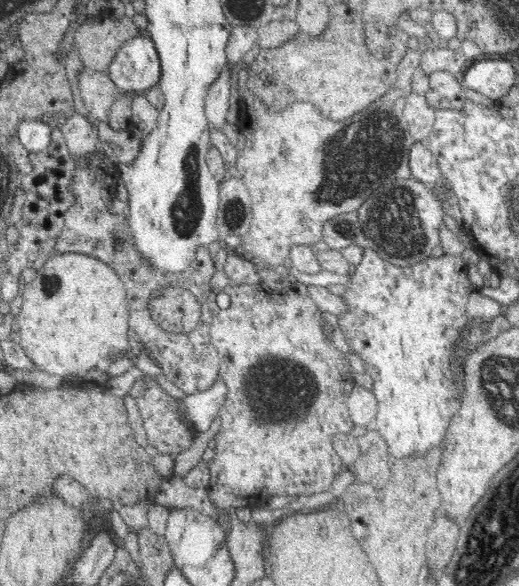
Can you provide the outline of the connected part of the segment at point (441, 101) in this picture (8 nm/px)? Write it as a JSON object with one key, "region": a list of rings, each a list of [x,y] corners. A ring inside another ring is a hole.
{"region":[[[434,71],[429,75],[429,91],[425,98],[435,108],[435,121],[439,109],[463,109],[467,99],[462,87],[460,77],[448,71]]]}

